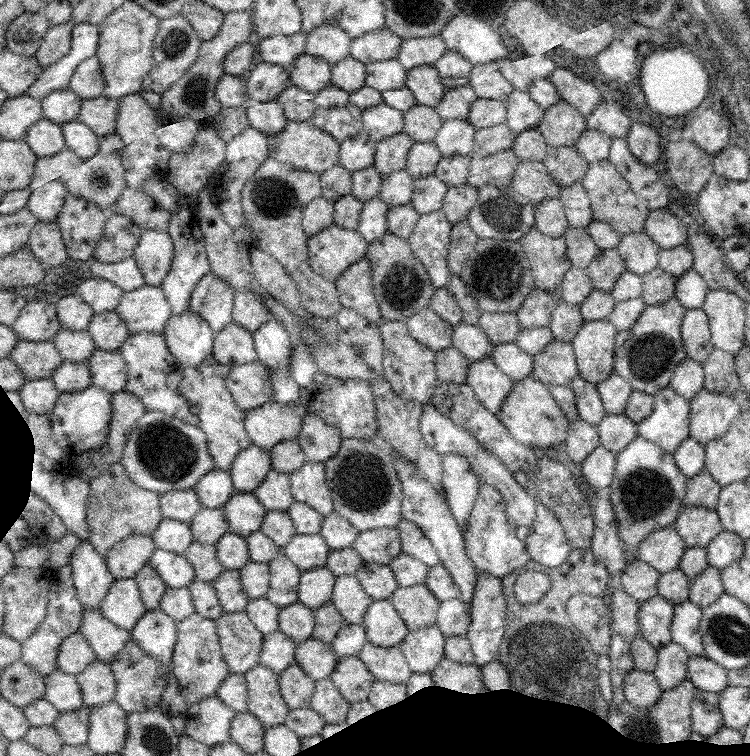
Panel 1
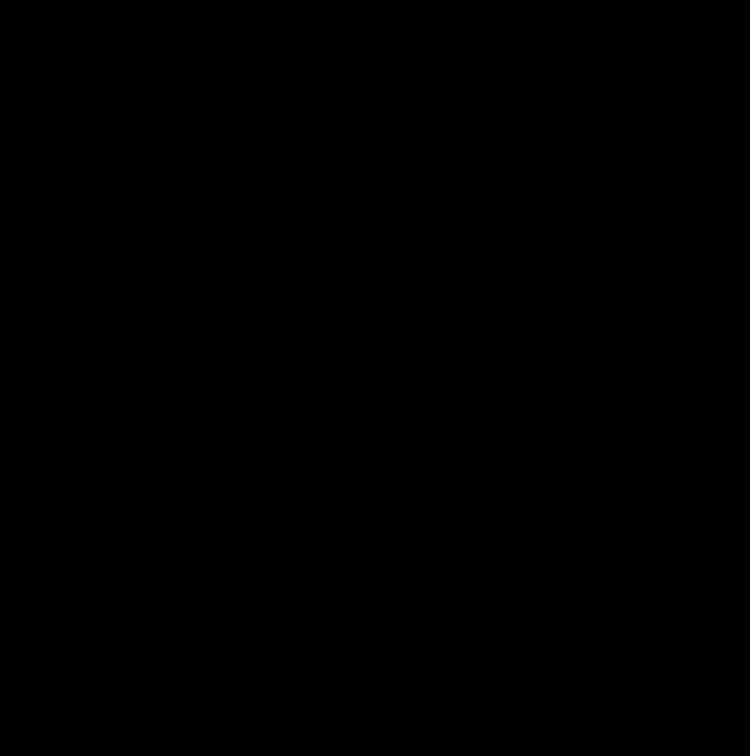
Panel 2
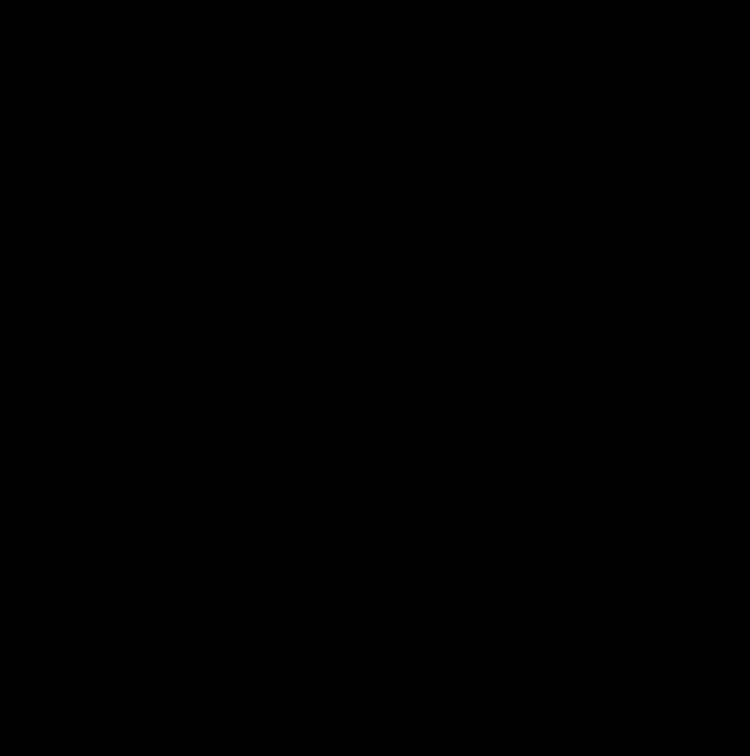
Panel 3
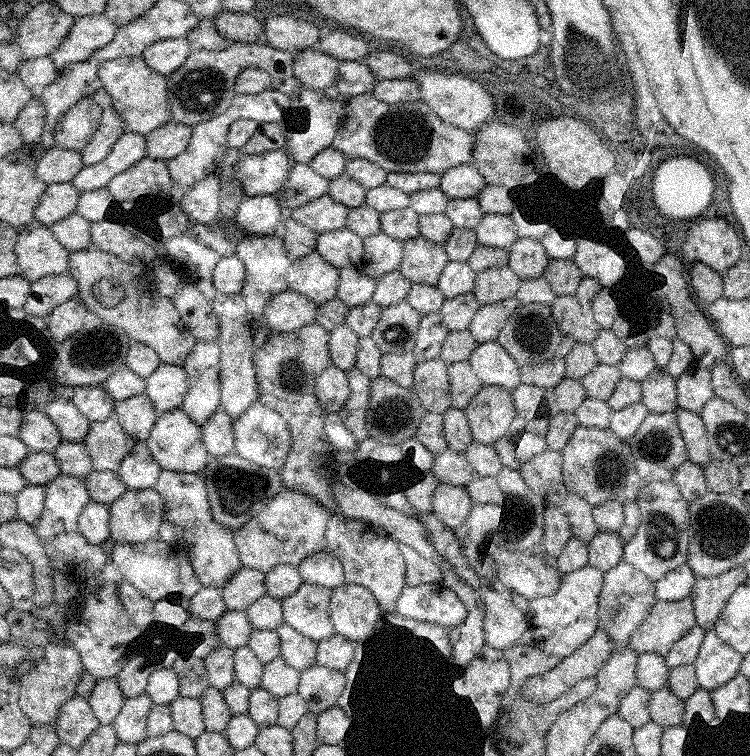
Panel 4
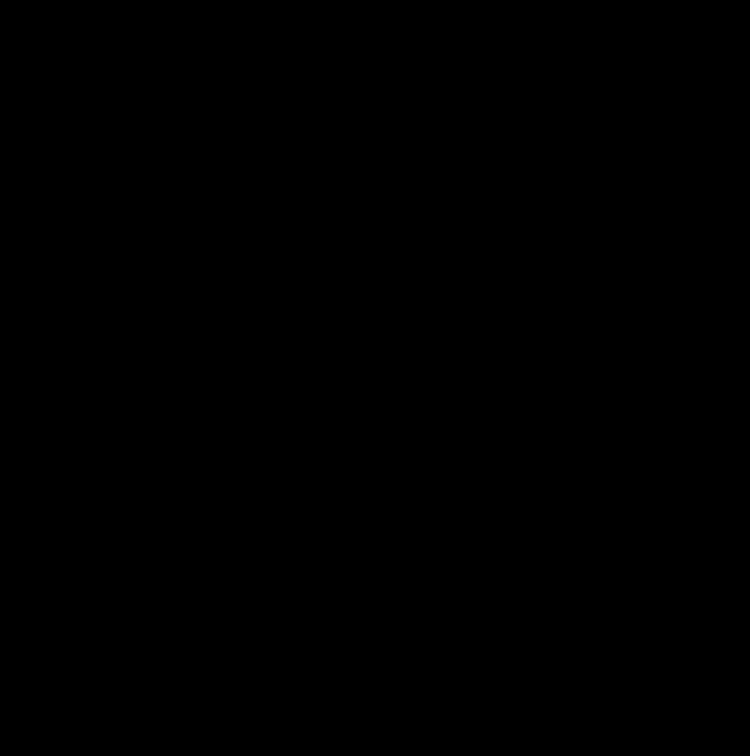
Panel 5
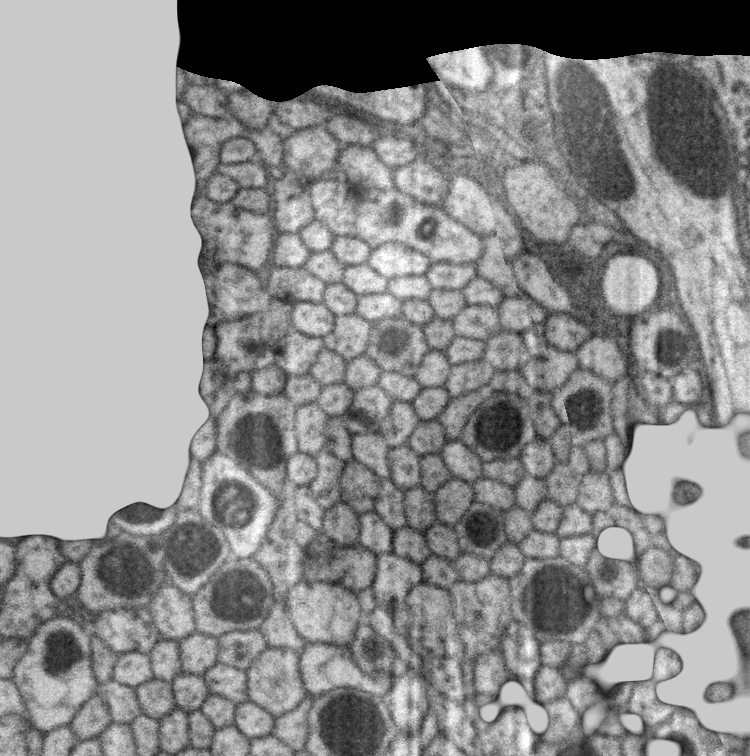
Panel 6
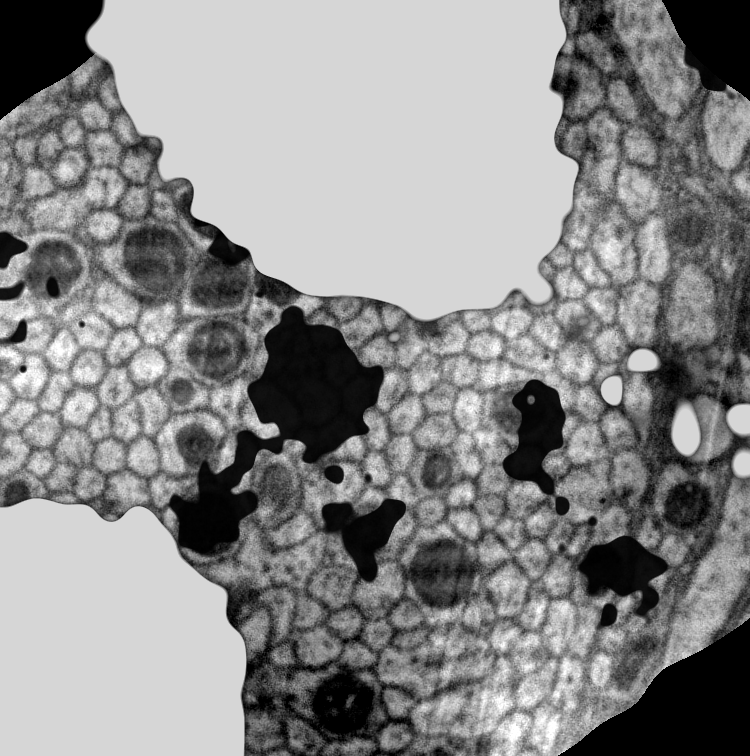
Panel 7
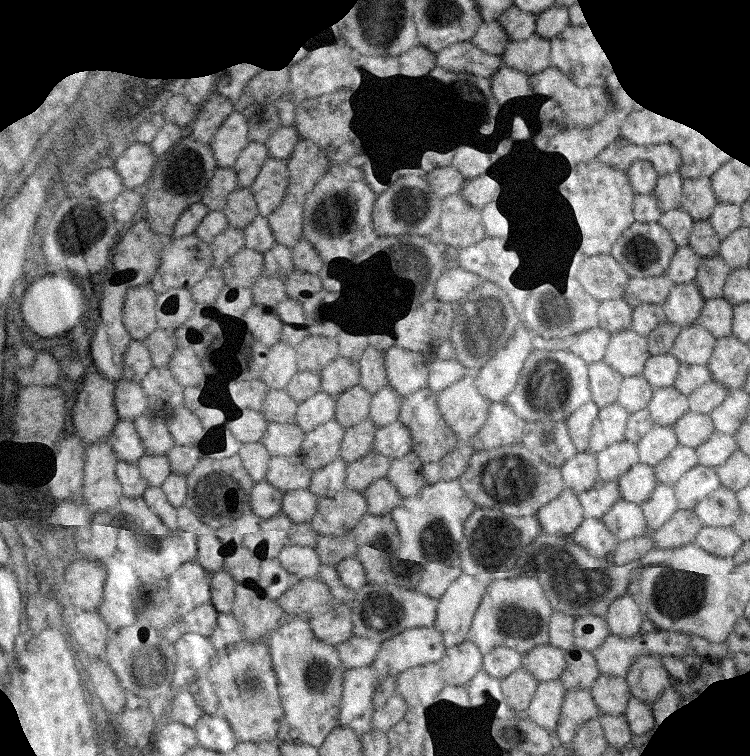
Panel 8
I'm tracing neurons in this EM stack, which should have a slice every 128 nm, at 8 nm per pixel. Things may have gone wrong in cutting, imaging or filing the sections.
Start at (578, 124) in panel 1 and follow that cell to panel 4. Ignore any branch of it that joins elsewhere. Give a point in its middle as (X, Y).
(566, 276)

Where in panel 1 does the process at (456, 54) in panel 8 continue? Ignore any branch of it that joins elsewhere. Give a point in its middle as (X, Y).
(696, 525)

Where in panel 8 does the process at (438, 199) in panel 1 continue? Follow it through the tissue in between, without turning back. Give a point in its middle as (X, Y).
(279, 438)

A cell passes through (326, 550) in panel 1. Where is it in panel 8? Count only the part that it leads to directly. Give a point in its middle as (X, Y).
(634, 393)

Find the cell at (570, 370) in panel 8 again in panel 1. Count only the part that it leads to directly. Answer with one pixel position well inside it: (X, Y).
(310, 484)

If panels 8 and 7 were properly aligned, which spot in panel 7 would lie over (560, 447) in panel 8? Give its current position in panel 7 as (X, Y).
(174, 389)

